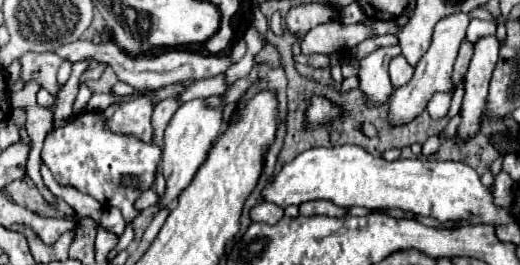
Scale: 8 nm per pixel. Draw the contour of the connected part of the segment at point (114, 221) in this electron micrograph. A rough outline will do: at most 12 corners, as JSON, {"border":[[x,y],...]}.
{"border":[[117,208],[103,212],[101,226],[121,236],[125,218]]}

